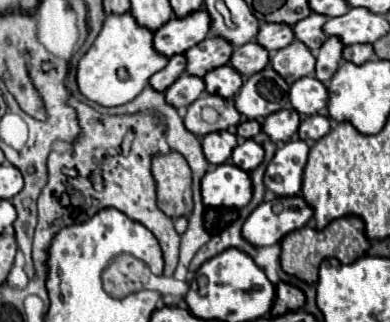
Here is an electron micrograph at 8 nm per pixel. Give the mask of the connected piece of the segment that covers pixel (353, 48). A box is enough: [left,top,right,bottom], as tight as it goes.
[343,43,373,65]

